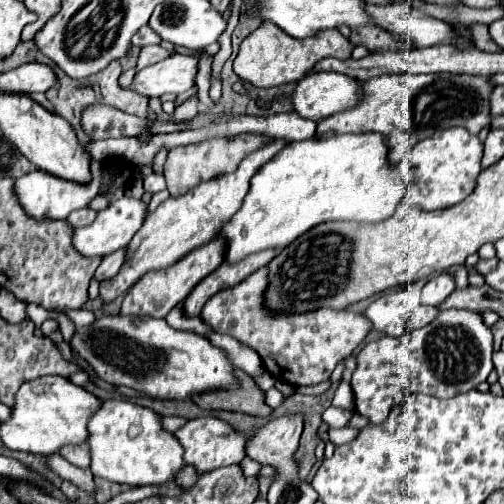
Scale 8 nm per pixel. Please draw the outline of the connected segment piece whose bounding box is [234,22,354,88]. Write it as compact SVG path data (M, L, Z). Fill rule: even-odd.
M264 22L258 30L254 30L248 38L244 38L238 56L234 58L234 72L244 80L260 88L280 86L298 82L302 76L306 76L314 64L326 56L332 58L350 58L350 52L354 50L354 44L340 34L340 30L322 30L322 34L314 34L314 38L290 38L290 34L284 34L282 28L274 26L274 22Z

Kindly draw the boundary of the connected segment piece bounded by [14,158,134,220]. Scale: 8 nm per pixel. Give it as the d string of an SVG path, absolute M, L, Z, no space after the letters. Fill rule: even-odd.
M90 160L90 172L92 172L92 180L88 184L80 184L80 182L72 182L72 180L64 180L64 178L58 178L54 174L48 174L44 170L34 170L22 178L16 180L16 194L18 194L18 200L22 202L24 210L32 216L32 218L68 218L68 214L72 210L78 210L78 208L84 208L88 206L96 196L102 194L102 180L104 176L110 176L110 184L106 186L106 192L112 194L120 188L126 188L132 184L134 180L134 166L132 164L122 164L122 166L106 166L104 162L100 160Z

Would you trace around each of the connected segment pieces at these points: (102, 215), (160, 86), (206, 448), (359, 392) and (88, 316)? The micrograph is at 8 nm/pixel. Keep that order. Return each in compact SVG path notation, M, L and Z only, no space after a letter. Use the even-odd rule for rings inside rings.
M122 196L120 200L112 202L108 208L100 210L92 224L76 230L74 248L78 248L80 254L86 254L86 256L108 256L108 254L124 248L132 240L132 236L144 224L146 216L148 216L148 204L144 200Z
M174 52L162 62L140 70L134 76L132 86L142 96L182 94L196 86L196 74L198 74L198 58Z
M214 416L188 420L174 434L176 434L176 438L180 438L180 442L184 446L186 464L192 464L198 472L210 472L210 470L216 470L220 466L238 464L246 456L246 450L244 450L246 448L246 436L240 430L236 430L230 422L214 418Z
M458 308L442 310L434 322L398 338L382 336L380 340L368 342L356 356L358 364L350 382L356 410L368 416L372 424L378 424L408 394L424 392L438 398L454 398L454 394L468 392L484 382L494 368L492 342L492 330L484 324L482 314Z
M66 308L66 310L62 310L62 314L66 314L66 316L74 322L76 328L90 326L90 324L94 324L94 320L96 320L94 312L86 310L86 308L78 308L78 310L70 310L70 308Z

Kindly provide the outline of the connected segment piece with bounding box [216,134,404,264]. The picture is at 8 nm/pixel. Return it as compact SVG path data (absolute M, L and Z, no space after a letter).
M380 134L290 142L254 174L240 210L220 226L216 236L226 242L224 260L236 264L268 248L282 250L322 222L382 222L394 214L402 196L404 186L388 166L388 148Z

